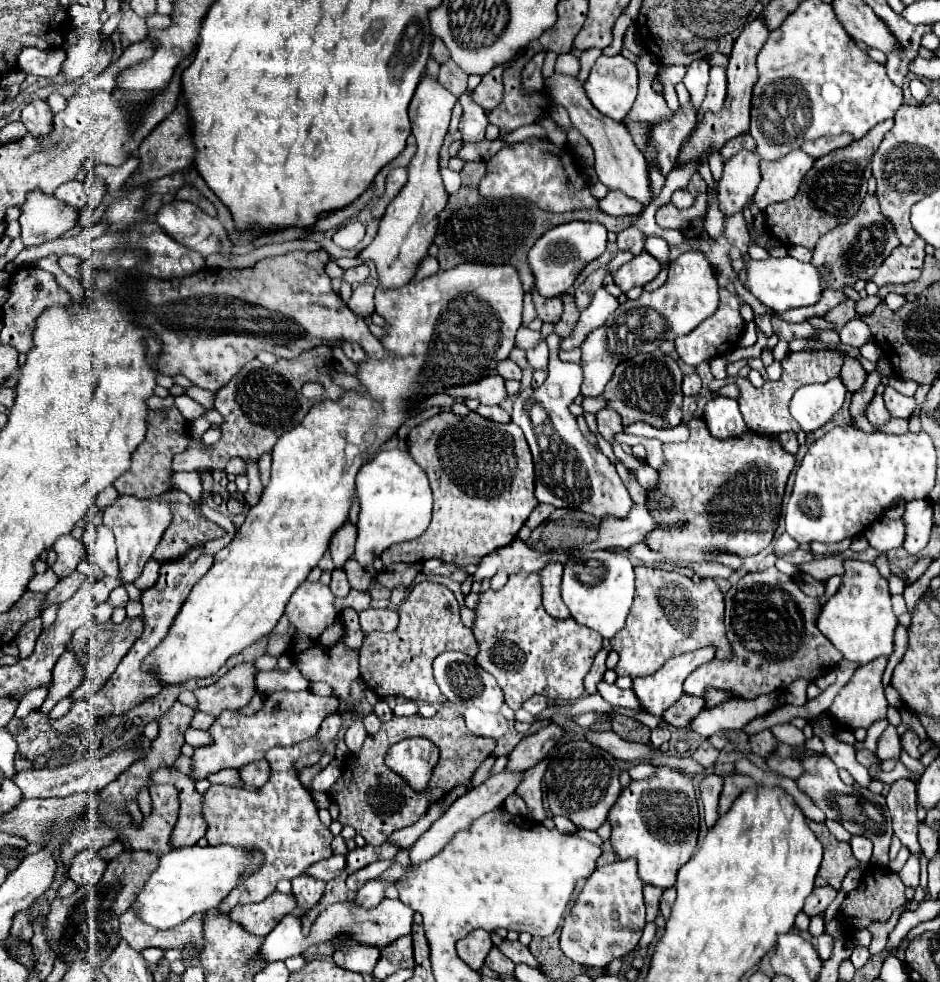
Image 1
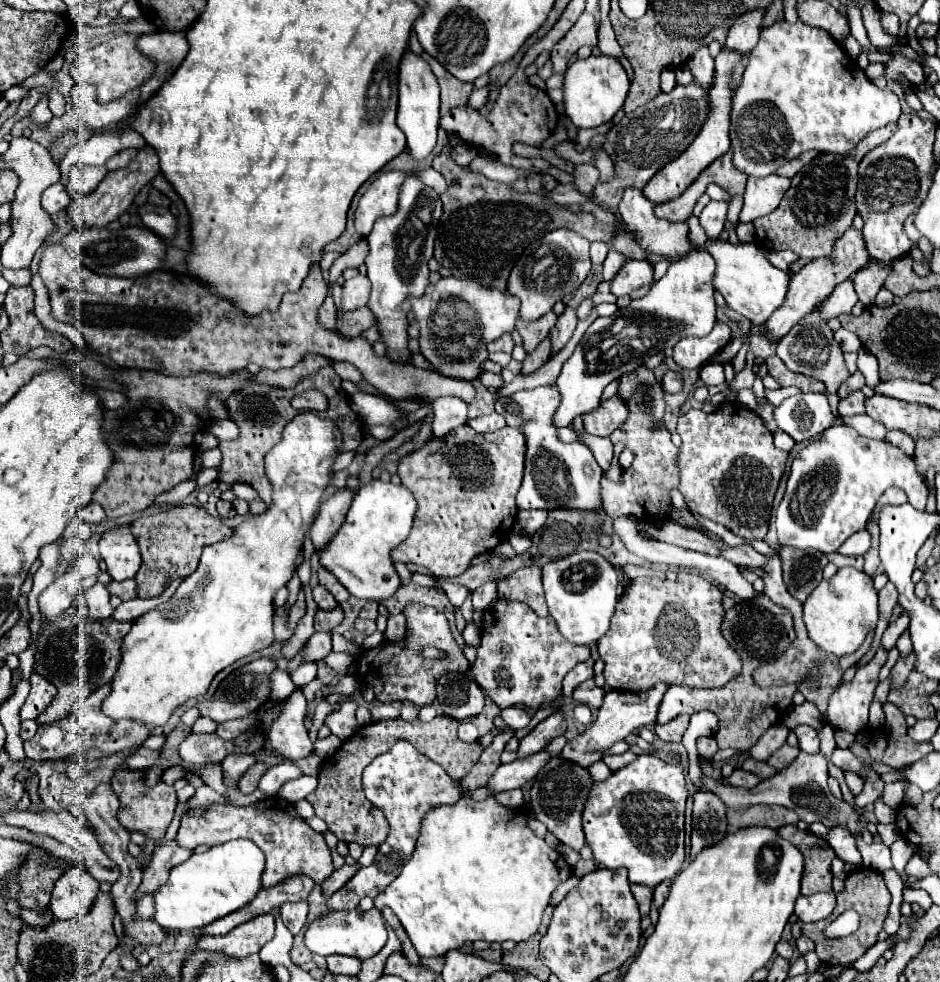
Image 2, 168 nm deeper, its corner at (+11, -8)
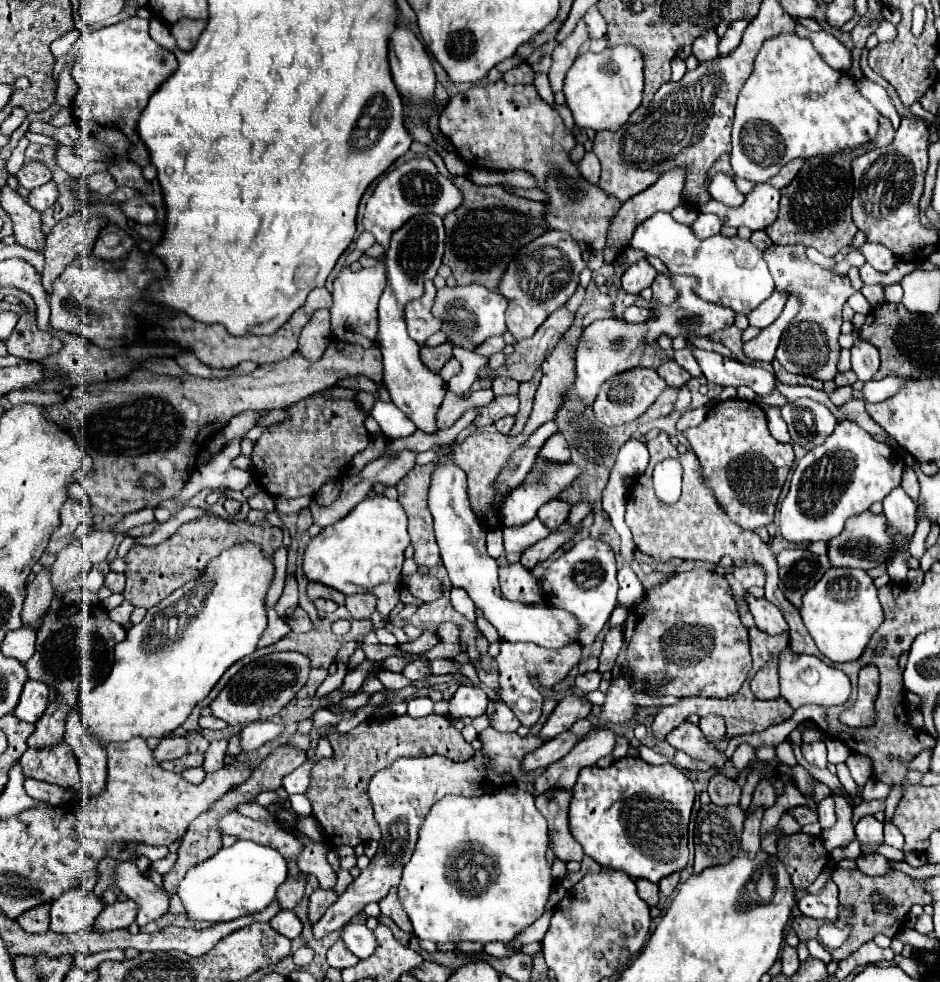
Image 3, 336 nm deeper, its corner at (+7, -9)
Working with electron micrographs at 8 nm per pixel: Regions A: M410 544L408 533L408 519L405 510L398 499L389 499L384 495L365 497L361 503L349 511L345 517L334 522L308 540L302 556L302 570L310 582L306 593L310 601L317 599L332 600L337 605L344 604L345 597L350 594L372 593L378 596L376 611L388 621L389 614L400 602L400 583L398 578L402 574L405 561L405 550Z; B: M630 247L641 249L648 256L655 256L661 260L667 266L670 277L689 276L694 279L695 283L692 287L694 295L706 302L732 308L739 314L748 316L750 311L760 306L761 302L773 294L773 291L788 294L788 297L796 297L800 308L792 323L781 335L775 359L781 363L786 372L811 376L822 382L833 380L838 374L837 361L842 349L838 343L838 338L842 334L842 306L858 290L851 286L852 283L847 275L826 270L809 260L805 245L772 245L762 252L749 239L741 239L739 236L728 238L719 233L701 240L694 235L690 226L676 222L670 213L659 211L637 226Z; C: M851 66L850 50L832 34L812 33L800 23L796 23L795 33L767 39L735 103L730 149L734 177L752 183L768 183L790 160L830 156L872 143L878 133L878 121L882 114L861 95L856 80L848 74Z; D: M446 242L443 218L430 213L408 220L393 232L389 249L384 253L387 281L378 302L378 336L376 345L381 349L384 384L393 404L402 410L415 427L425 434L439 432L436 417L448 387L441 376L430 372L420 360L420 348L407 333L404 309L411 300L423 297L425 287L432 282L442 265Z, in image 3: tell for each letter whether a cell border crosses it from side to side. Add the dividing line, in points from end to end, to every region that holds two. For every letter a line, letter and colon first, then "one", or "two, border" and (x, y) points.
A: two, border (310, 583), (324, 583), (340, 591), (345, 596)
B: two, border (763, 252), (762, 257), (772, 277), (774, 290)
C: two, border (795, 33), (805, 38), (831, 67), (847, 72)
D: one

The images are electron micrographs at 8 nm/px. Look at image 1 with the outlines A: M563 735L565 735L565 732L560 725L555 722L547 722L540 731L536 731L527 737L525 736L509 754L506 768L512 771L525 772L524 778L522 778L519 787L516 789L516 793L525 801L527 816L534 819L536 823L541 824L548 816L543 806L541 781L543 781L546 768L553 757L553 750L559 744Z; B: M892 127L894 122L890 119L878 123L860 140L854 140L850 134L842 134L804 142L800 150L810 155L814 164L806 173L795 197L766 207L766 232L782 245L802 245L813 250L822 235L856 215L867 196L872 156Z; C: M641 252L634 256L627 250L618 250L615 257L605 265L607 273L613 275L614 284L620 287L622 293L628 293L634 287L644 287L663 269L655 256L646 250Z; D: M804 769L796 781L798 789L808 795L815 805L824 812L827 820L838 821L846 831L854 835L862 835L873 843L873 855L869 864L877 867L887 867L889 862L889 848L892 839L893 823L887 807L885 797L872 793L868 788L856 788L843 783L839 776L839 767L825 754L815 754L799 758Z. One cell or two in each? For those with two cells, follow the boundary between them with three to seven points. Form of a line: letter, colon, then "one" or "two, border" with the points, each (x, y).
A: two, border (552, 750), (539, 761), (525, 772)
B: two, border (855, 140), (843, 147), (835, 148), (814, 160)
C: two, border (635, 256), (622, 264), (612, 274)
D: one

